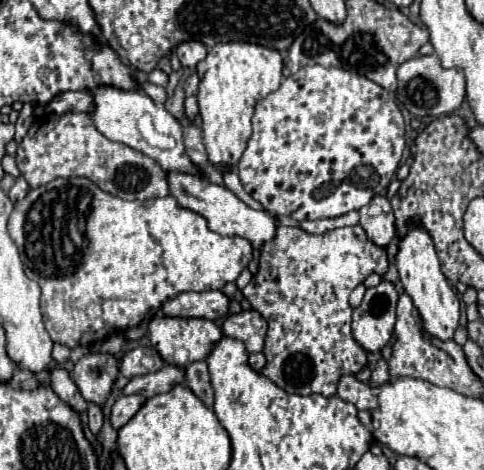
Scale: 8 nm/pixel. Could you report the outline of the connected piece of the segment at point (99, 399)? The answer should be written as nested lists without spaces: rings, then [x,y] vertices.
[[[88,353],[72,371],[72,379],[76,381],[82,397],[100,407],[106,403],[116,377],[118,359],[110,353]]]

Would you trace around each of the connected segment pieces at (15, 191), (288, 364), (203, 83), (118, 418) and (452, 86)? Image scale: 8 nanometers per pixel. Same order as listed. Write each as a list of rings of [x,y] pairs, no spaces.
[[[18,177],[16,183],[14,183],[14,187],[8,191],[8,195],[10,195],[12,201],[20,201],[20,199],[24,199],[28,195],[28,191],[30,191],[30,187],[24,181],[24,177]]]
[[[280,225],[276,237],[262,247],[258,273],[242,289],[242,295],[250,301],[254,311],[258,311],[268,323],[266,343],[262,351],[266,355],[266,365],[262,367],[260,375],[268,377],[286,393],[298,393],[298,395],[318,393],[324,397],[336,395],[338,379],[342,375],[360,373],[368,363],[366,351],[360,349],[360,345],[352,337],[352,329],[350,329],[352,307],[348,305],[348,295],[368,275],[372,273],[384,275],[386,269],[388,269],[388,257],[384,247],[372,243],[360,225],[332,229],[322,235],[306,233],[300,227]]]
[[[228,41],[208,49],[202,61],[204,71],[200,73],[198,85],[198,105],[202,115],[202,135],[208,149],[208,159],[214,165],[228,163],[236,167],[240,161],[246,141],[252,133],[252,113],[256,101],[276,91],[282,81],[282,55],[278,49],[268,49],[264,45],[252,45],[246,41]]]
[[[122,395],[112,407],[112,415],[110,415],[112,427],[114,429],[124,427],[138,413],[138,409],[144,405],[144,401],[146,401],[146,397],[140,397],[140,395]]]
[[[418,55],[398,67],[398,101],[414,117],[440,117],[454,113],[464,101],[464,73],[462,69],[444,69],[436,55]]]

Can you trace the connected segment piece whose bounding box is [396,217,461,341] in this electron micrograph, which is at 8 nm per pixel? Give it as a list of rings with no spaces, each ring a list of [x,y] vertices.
[[[410,219],[408,233],[398,241],[398,253],[396,253],[396,269],[400,273],[400,281],[406,289],[406,293],[412,297],[414,305],[420,311],[424,329],[438,337],[438,339],[452,339],[456,327],[459,326],[461,314],[460,300],[455,288],[448,283],[440,269],[440,261],[434,249],[434,241],[430,233],[420,225],[420,219]]]

